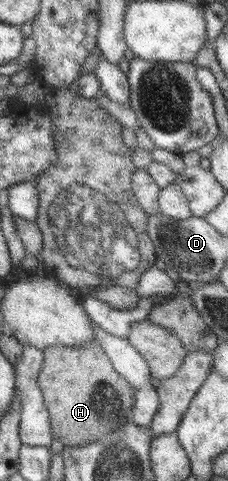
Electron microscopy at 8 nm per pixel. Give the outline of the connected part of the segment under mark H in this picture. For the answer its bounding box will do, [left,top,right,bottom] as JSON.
[39,344,134,446]

